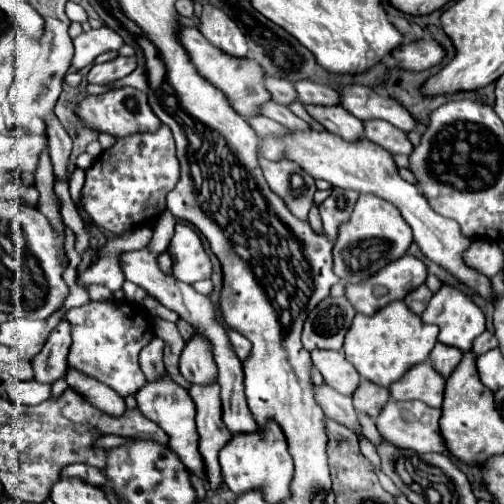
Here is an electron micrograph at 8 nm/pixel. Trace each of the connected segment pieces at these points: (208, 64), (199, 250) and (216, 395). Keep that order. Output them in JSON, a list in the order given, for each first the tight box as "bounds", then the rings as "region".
[{"bounds":[180,27,272,117],"region":[[[182,27],[180,41],[184,43],[184,49],[188,51],[198,73],[204,79],[208,79],[214,87],[218,87],[228,97],[234,111],[240,113],[242,117],[258,117],[262,103],[272,101],[272,95],[268,95],[268,89],[264,89],[264,81],[262,81],[266,77],[266,73],[260,67],[260,63],[256,63],[254,59],[248,59],[248,57],[236,59],[234,55],[224,55],[218,47],[212,47],[208,43],[208,39],[204,39],[204,35],[200,35],[198,29],[190,29],[190,27]]]},{"bounds":[168,223,212,283],"region":[[[188,223],[176,225],[176,233],[168,245],[168,253],[174,263],[172,275],[176,279],[184,283],[194,283],[198,279],[210,279],[212,263],[192,225]]]},{"bounds":[190,381,230,491],"region":[[[218,381],[208,385],[192,385],[190,397],[196,403],[196,425],[200,435],[200,453],[206,465],[208,487],[216,491],[222,481],[218,451],[230,439],[230,431],[220,419],[220,385]]]}]

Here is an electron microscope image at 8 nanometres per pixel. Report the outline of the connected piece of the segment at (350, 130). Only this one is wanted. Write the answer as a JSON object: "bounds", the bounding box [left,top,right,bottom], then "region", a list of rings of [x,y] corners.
{"bounds":[306,107,364,141],"region":[[[306,107],[308,113],[322,123],[334,135],[340,135],[346,141],[360,141],[364,139],[364,121],[356,119],[344,107]]]}

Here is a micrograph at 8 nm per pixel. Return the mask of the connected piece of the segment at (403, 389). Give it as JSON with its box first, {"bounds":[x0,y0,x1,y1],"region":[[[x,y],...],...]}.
{"bounds":[390,361,444,407],"region":[[[428,361],[414,365],[402,379],[390,385],[394,401],[422,401],[428,407],[440,407],[444,395],[444,379]]]}

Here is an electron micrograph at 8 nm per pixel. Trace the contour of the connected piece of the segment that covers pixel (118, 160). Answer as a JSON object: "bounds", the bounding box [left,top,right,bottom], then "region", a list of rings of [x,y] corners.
{"bounds":[82,125,180,235],"region":[[[160,125],[158,131],[148,135],[130,135],[128,139],[116,139],[116,143],[102,151],[102,155],[86,169],[86,183],[82,187],[82,203],[84,209],[92,215],[92,219],[102,225],[104,229],[122,235],[124,231],[132,231],[136,227],[152,225],[166,211],[166,195],[176,187],[180,177],[180,165],[176,159],[176,145],[172,139],[172,131]]]}

